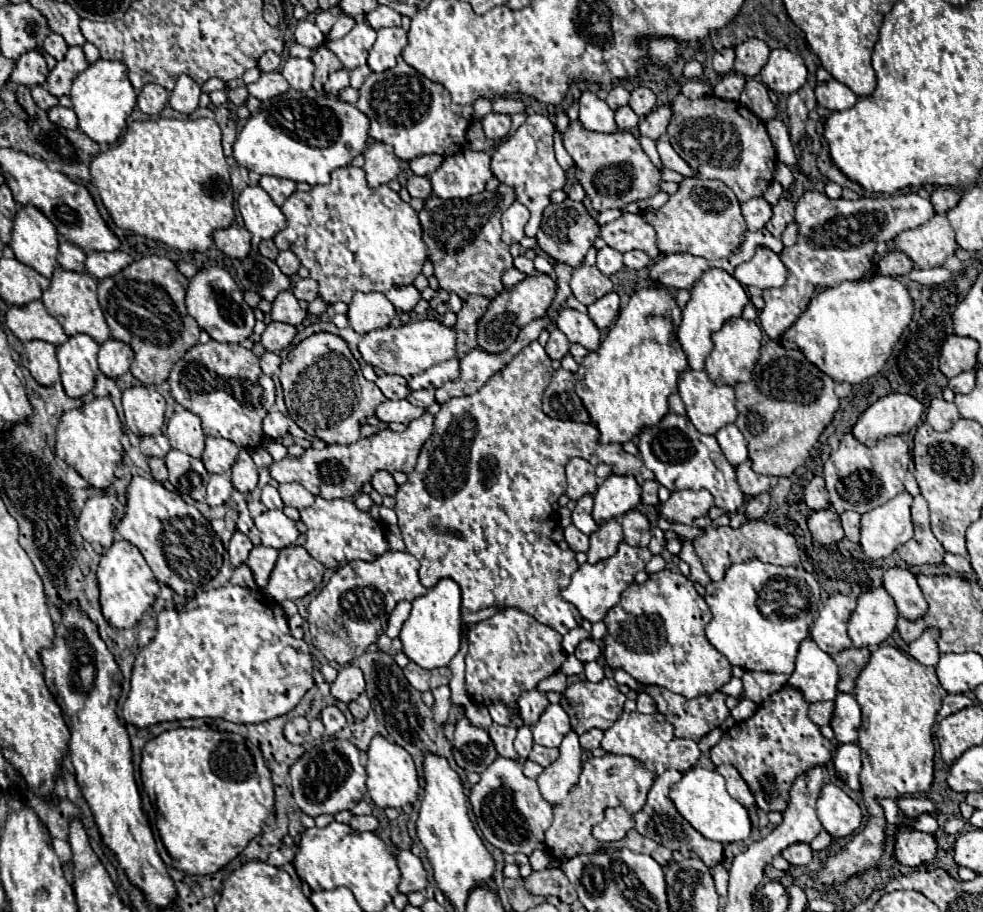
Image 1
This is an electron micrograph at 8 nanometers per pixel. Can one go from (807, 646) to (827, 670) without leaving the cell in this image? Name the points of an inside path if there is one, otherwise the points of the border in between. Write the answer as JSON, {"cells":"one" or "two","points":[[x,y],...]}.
{"cells":"one","points":[[827,664]]}

